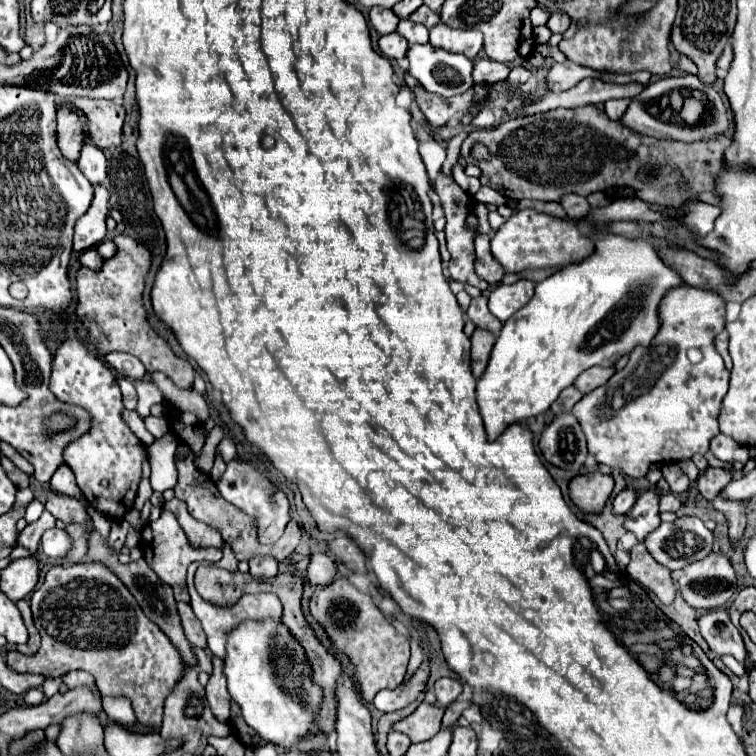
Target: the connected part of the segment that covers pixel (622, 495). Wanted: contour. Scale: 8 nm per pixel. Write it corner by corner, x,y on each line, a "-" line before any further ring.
627,488
627,490
619,492
619,494
615,496
615,500
613,500
613,514
619,516
619,514
627,512
627,510
635,504
635,500
637,500
637,494
635,494
633,488

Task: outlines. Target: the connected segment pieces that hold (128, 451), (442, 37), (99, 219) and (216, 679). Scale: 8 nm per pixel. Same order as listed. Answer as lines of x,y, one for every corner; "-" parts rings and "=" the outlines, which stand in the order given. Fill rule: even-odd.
67,326
65,334
67,340
61,344
51,364
49,390
55,394
59,402
87,410
91,416
91,426
81,438
65,446
63,458
65,464
73,470
77,486
85,494
89,506
103,512
109,520
121,522
125,514
133,508
137,488
141,482
145,450
141,446
141,440
131,432
131,428
123,420
125,406
121,402
121,390
113,376
113,370
109,366
103,366
103,360
79,342
73,326
-
103,480
107,480
109,486
101,486
=
439,22
435,28
431,28
429,42
435,48
441,48
447,52
459,52
459,54
465,54
469,60
473,60
483,46
483,36
479,36
479,32
475,30
455,30
=
95,186
95,196
89,210
77,220
73,234
73,250
83,252
105,240
105,218
109,214
109,192
103,186
=
213,658
213,674
211,674
209,684
205,686
205,692
207,692
209,708
215,714
215,718
219,722
227,722
231,696
227,692
227,680
223,674
223,660
219,660
219,658

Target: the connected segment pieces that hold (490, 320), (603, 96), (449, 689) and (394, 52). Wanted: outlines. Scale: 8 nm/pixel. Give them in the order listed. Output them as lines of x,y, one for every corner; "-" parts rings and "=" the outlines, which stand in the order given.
485,296
473,298
465,314
467,314
467,318
469,318
477,328
489,330
489,332
493,332
495,336
499,334
499,330
501,330
501,326
503,326
503,324
489,312
489,308
487,308
487,298
485,298
=
585,78
577,86
565,92
547,92
535,102
529,102
521,114
535,114
535,112
547,112
551,108
577,108
587,104
599,104
613,98
633,98
643,90
643,84
629,82
625,86
621,84
607,84
597,78
=
439,678
433,686
435,696
437,696
437,706
439,708
447,708
451,702
455,702
455,698
461,694
461,682
455,678
=
391,32
391,34
379,38
379,48
381,48
381,52
383,52
387,58
399,60
399,58
403,58
403,56
407,54
409,44
407,44
407,40
403,40
397,32

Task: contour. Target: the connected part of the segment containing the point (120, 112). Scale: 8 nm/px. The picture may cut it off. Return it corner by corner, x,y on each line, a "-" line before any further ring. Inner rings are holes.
75,98
73,108
81,110
87,118
87,136
99,148
121,144
121,128
126,111
123,105
111,100
87,100

